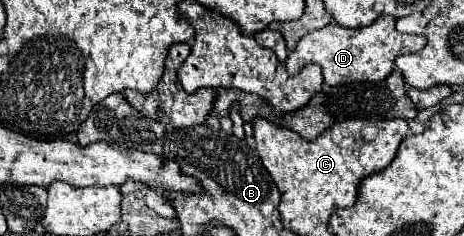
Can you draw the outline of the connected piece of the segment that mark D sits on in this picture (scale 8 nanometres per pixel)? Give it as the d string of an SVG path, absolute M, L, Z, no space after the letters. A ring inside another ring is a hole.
M380 16L370 26L364 28L344 28L336 22L308 32L298 46L286 58L288 74L298 74L306 64L314 62L322 66L324 82L328 86L348 84L348 82L380 82L394 70L394 60L400 54L412 54L426 46L424 36L416 34L400 34L394 28L392 16Z

